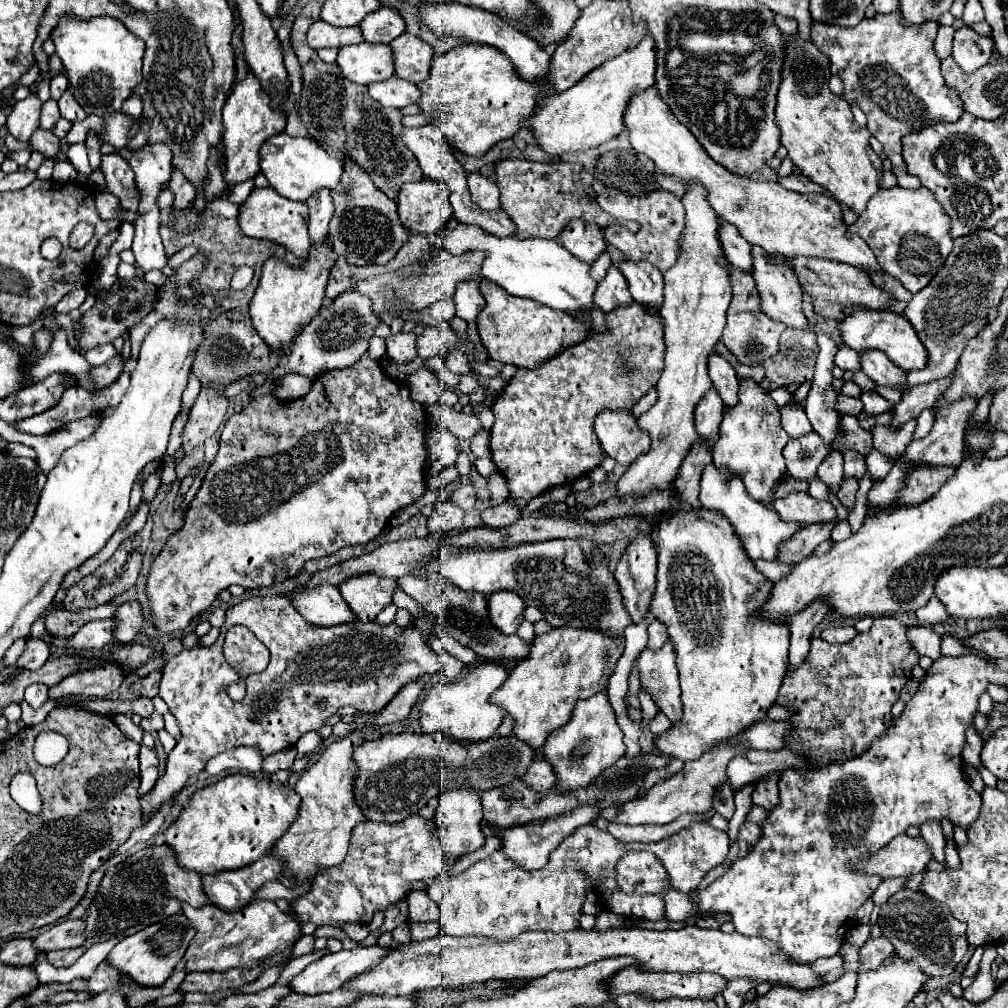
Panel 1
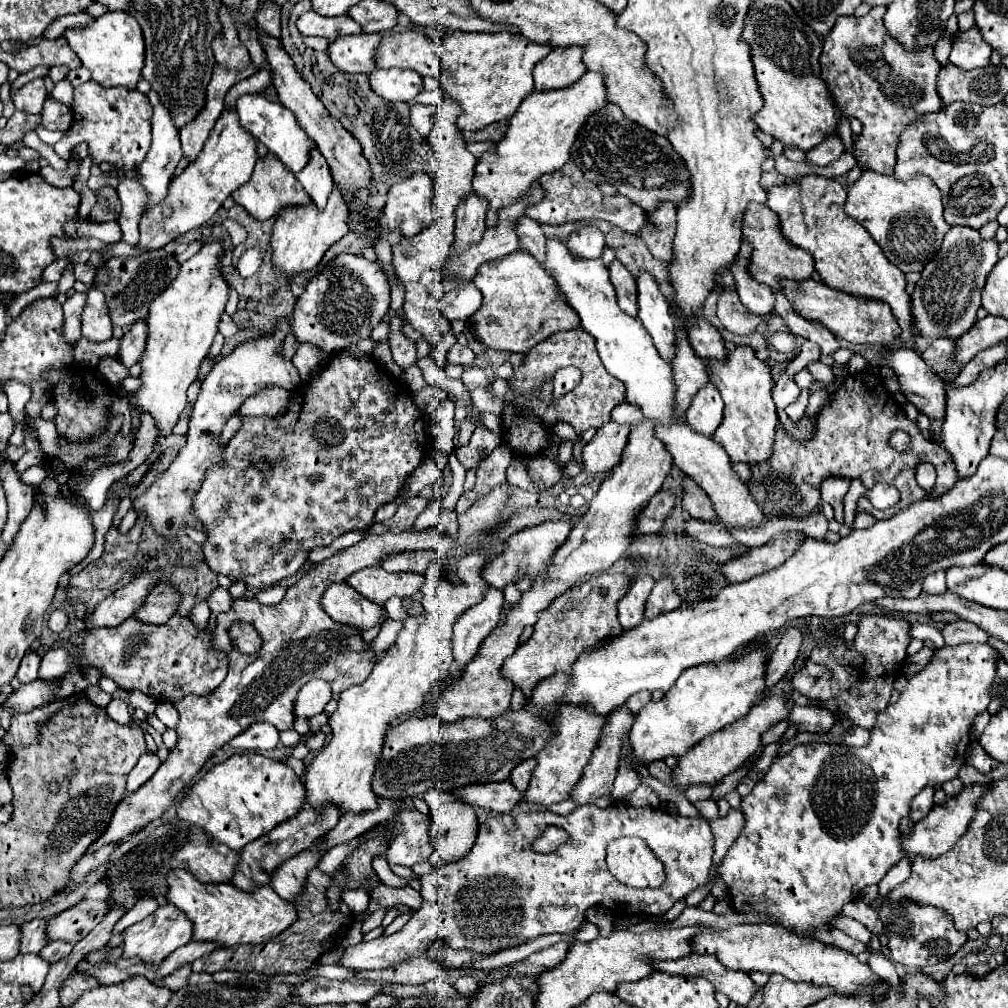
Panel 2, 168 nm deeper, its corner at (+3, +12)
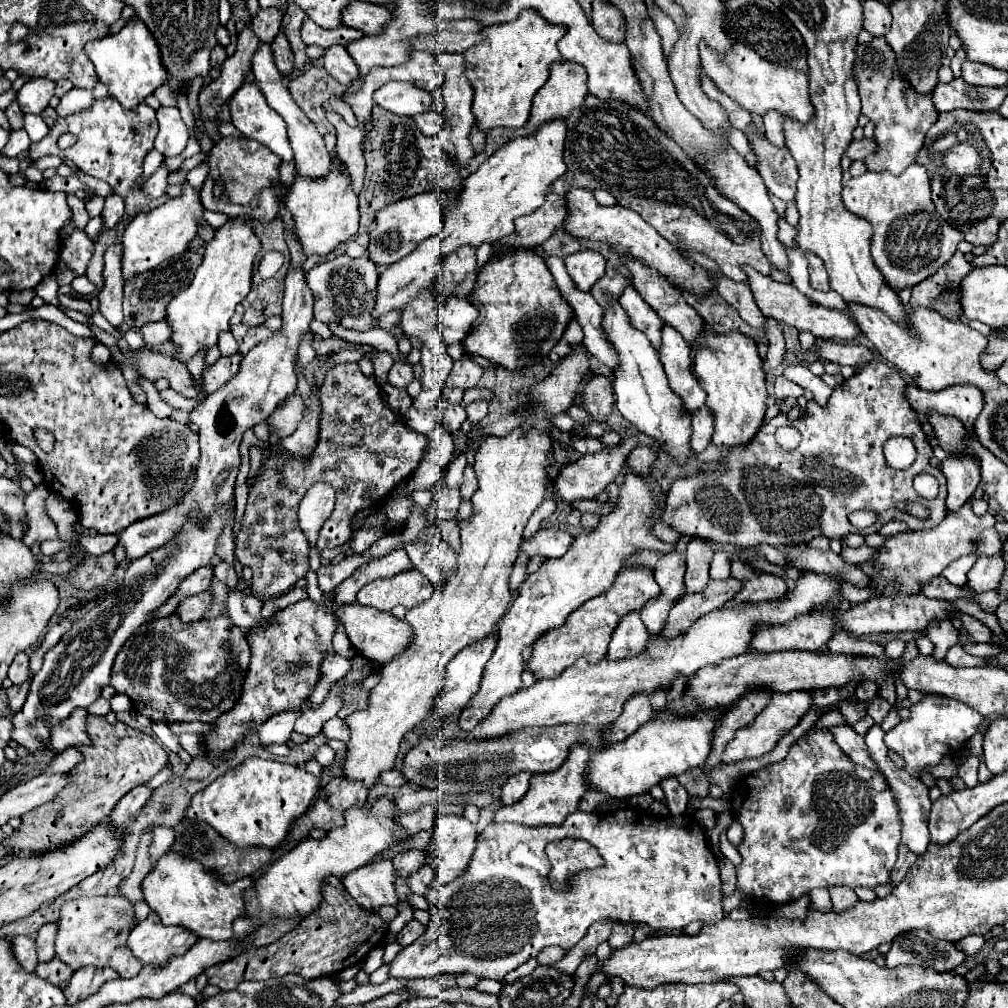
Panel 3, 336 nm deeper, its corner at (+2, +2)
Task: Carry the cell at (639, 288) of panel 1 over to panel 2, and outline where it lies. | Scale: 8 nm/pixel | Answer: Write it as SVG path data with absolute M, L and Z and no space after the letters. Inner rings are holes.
M641 274L637 278L639 286L639 320L651 334L659 356L671 364L673 342L677 340L677 322L669 312L669 304L661 294L657 282L651 274Z

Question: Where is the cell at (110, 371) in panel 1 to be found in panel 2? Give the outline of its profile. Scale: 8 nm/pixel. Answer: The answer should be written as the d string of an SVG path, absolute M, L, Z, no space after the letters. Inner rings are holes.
M137 320L121 340L121 350L117 358L123 362L123 366L131 368L141 358L141 350L145 350L145 338L147 338L145 322Z

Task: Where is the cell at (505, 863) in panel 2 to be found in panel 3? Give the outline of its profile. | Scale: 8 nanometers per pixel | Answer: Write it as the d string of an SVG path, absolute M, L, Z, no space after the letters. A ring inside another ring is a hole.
M618 808L618 810L610 810L606 814L596 814L596 812L580 812L576 810L574 814L570 814L566 818L564 824L560 826L540 826L540 828L532 828L532 826L522 826L522 824L488 824L484 828L482 834L478 834L476 838L476 850L474 850L474 856L470 860L470 866L468 870L452 880L447 884L440 884L436 888L428 888L424 898L428 900L430 904L430 924L426 926L426 932L414 940L410 946L404 946L398 956L390 962L390 978L426 978L426 976L438 976L438 974L456 974L456 972L470 972L470 974L476 974L480 978L492 978L492 980L498 980L502 982L504 976L512 970L516 970L520 964L528 962L530 958L536 958L536 954L552 944L556 946L562 946L564 950L570 950L584 934L586 930L590 928L590 924L598 922L598 920L612 920L612 922L634 922L634 924L648 924L656 930L678 930L678 928L684 928L686 924L694 922L694 920L702 920L704 924L714 924L718 920L722 920L726 916L724 908L722 908L722 892L720 892L720 872L718 872L718 862L716 862L716 856L712 854L710 846L708 846L708 838L706 838L706 832L702 830L702 826L698 824L698 820L694 820L692 816L668 816L668 818L658 818L658 816L648 816L644 814L644 810L636 810L636 808ZM558 838L582 838L586 842L590 842L592 846L598 848L600 856L604 858L604 866L600 868L594 868L594 870L584 870L584 872L578 872L574 876L568 878L568 890L562 890L562 892L556 892L552 890L550 886L550 880L548 880L548 872L550 872L550 866L544 866L544 846L552 840L558 840Z

